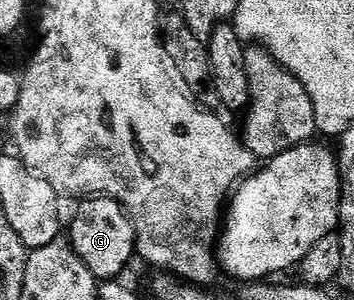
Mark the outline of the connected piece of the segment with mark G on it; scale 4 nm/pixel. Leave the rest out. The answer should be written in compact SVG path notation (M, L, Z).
M90 196L82 199L73 216L73 221L67 224L67 242L75 250L91 270L91 274L99 282L113 282L132 260L135 260L137 235L131 218L125 212L125 207L118 200L109 196Z

